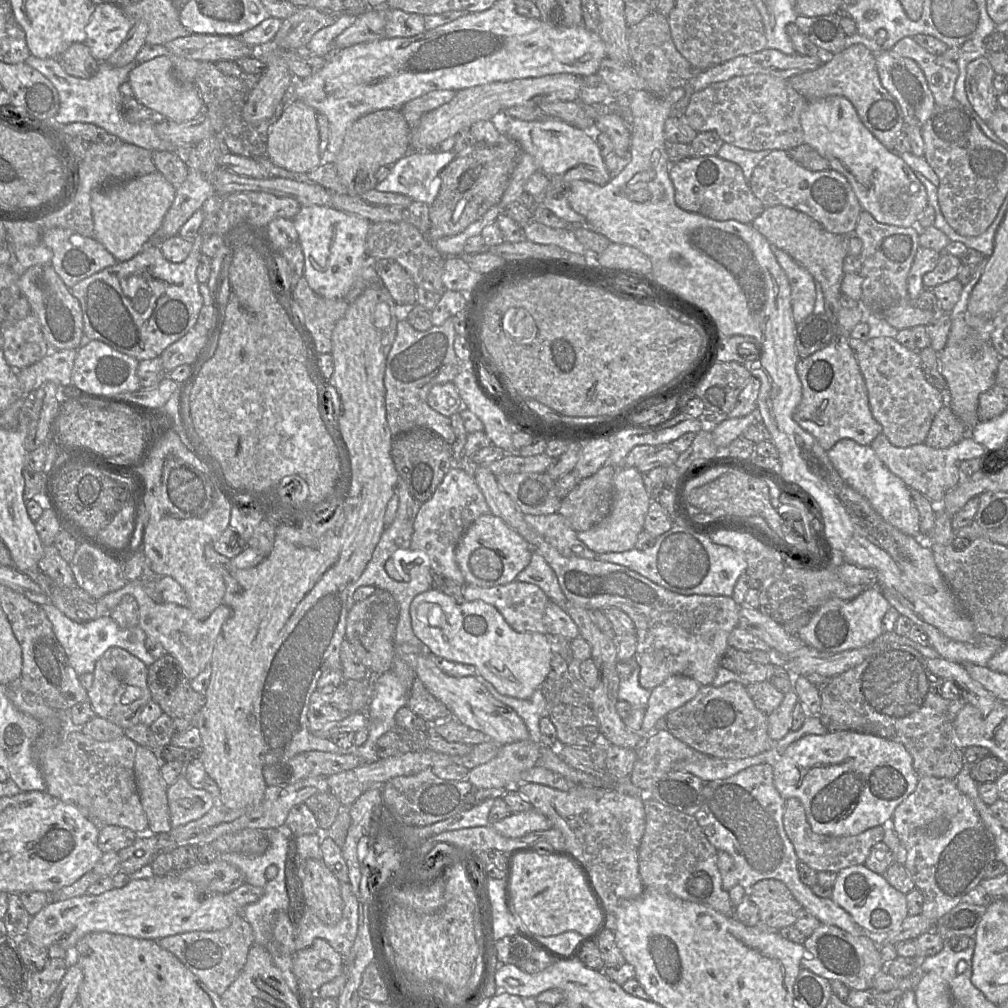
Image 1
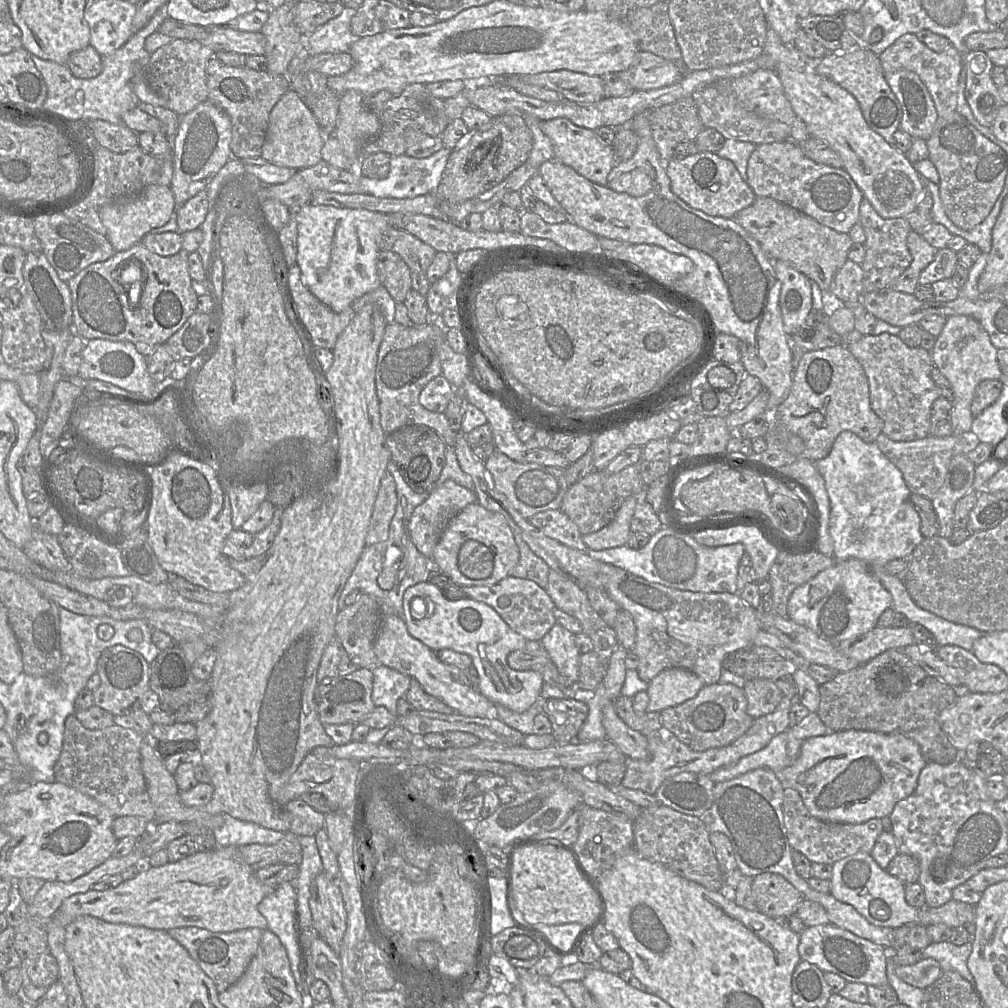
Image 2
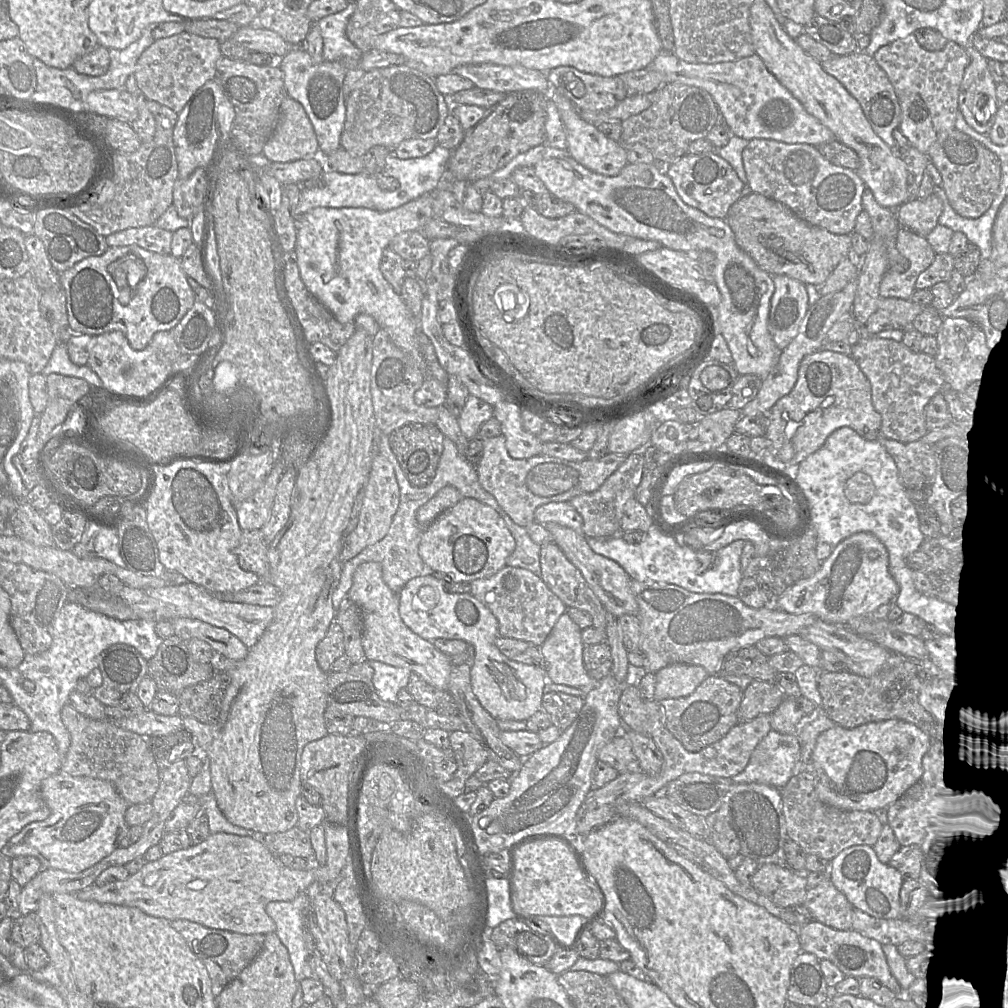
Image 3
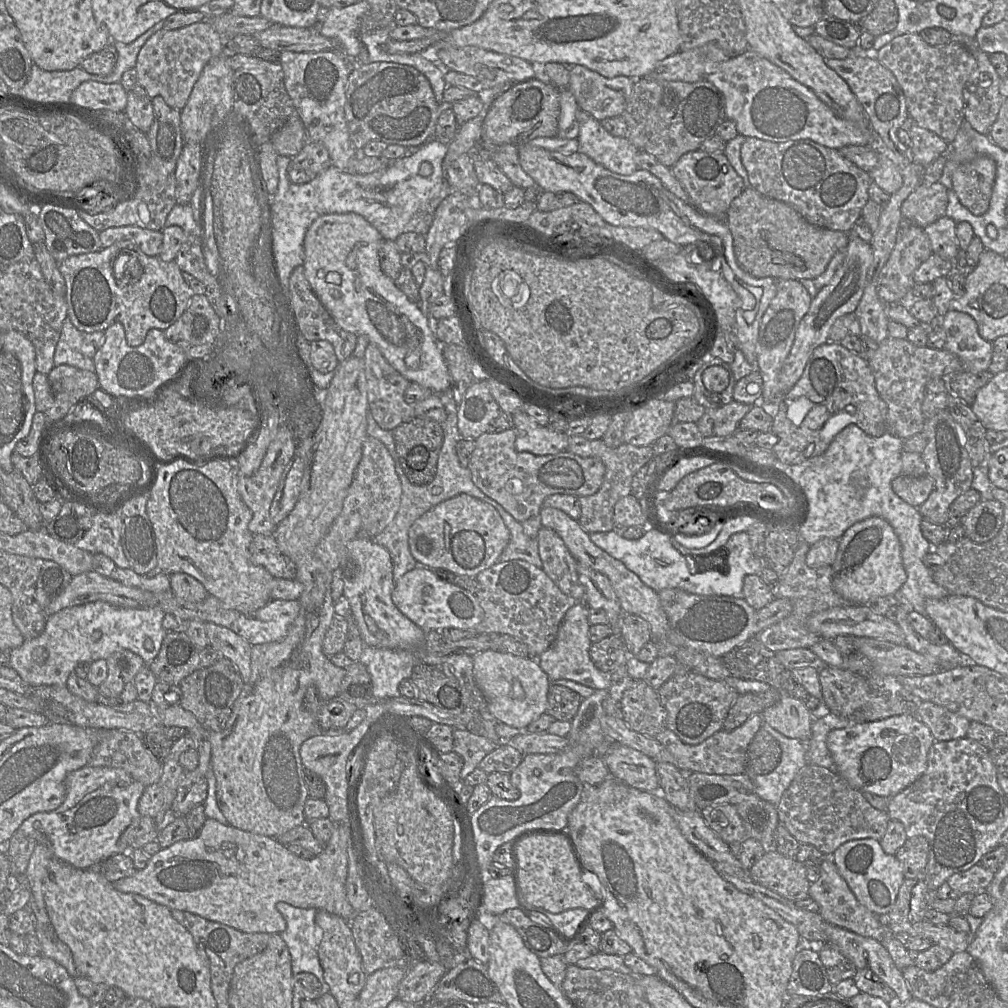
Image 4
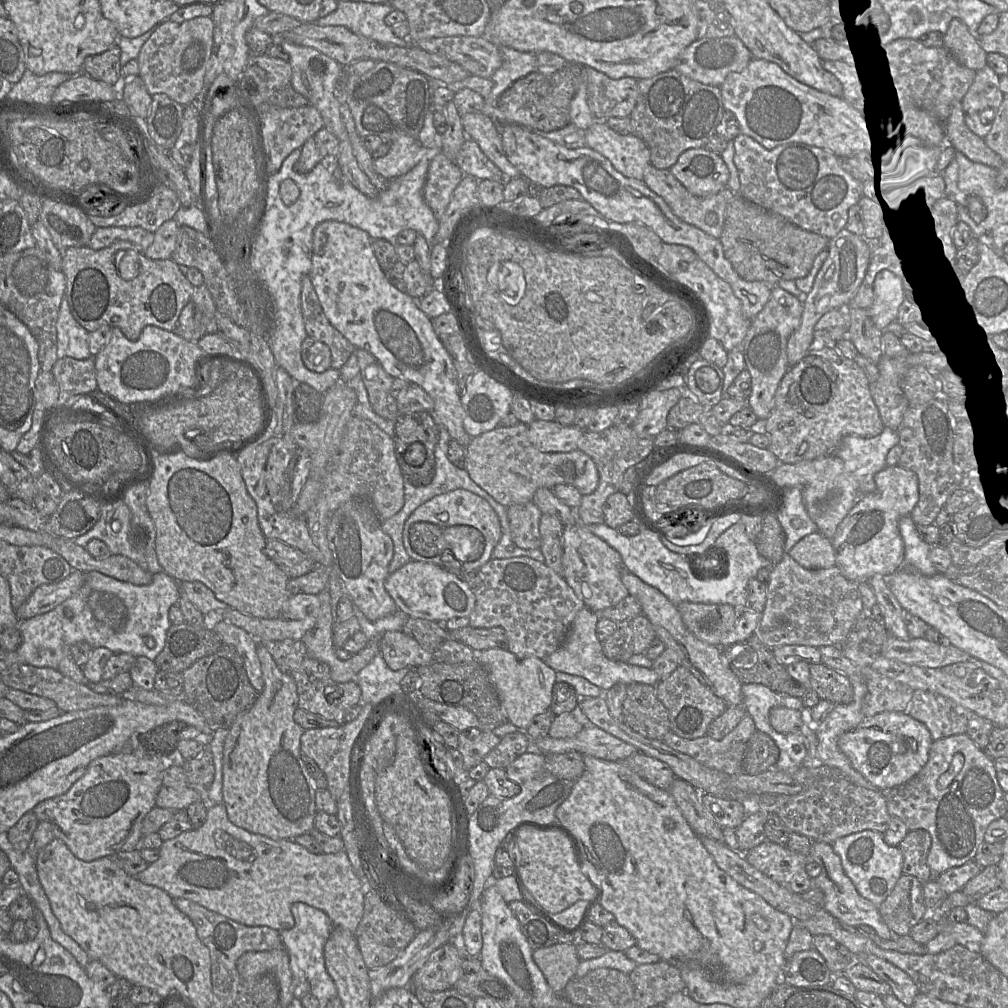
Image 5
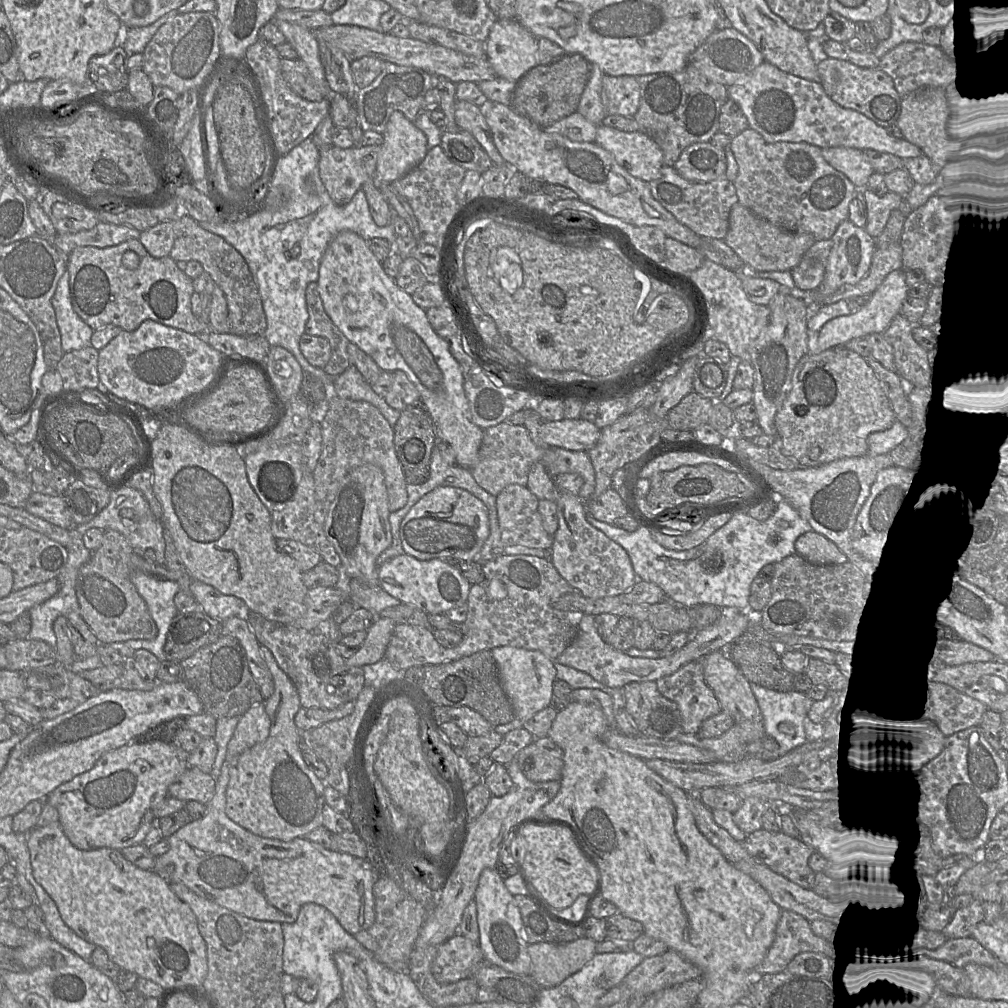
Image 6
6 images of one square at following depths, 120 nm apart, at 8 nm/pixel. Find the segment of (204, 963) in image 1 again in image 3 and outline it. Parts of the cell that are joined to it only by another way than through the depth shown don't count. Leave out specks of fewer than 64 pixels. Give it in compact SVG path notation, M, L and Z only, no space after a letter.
M184 919L170 922L172 927L183 936L192 952L205 965L211 979L214 997L218 997L226 985L255 959L265 940L263 934L245 935L227 930L213 929Z

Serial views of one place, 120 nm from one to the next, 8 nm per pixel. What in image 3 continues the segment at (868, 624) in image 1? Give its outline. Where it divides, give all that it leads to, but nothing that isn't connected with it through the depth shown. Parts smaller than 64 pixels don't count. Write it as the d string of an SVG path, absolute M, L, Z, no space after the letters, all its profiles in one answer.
M855 533L833 548L813 576L788 588L777 599L776 609L795 615L813 614L824 622L840 625L855 617L870 616L879 606L893 602L899 592L888 565L888 551L875 535Z

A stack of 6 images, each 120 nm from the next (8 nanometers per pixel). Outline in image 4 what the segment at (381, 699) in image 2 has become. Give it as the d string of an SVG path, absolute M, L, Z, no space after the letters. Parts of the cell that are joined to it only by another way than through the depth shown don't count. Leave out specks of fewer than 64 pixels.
M365 644L358 661L369 672L372 692L376 698L399 697L399 683L410 679L413 667L421 662L414 653Z

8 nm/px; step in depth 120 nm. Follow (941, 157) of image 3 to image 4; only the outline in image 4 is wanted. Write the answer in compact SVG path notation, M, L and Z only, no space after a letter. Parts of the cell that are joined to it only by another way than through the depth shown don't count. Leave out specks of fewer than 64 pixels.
M978 156L966 163L959 163L952 174L952 189L960 203L974 215L987 212L996 177L996 162L988 156Z

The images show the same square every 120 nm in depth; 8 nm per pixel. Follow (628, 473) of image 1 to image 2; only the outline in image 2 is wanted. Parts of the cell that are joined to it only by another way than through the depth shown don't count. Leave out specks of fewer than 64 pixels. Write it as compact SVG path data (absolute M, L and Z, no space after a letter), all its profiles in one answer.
M631 495L624 500L614 519L597 532L582 536L587 548L592 550L605 550L627 544L631 534L630 523L637 503L642 496Z

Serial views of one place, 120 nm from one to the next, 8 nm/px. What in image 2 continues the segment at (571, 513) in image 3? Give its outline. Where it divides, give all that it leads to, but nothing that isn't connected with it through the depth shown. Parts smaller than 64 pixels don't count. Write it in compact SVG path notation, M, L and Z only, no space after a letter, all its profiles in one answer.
M550 509L533 515L528 521L544 535L558 542L584 552L587 547L577 525L561 509Z

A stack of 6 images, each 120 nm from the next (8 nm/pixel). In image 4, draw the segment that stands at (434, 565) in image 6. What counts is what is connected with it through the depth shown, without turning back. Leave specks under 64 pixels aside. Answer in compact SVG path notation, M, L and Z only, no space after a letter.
M416 566L405 573L395 582L391 597L398 610L423 631L439 631L444 628L472 629L484 617L474 594L443 580L430 568Z

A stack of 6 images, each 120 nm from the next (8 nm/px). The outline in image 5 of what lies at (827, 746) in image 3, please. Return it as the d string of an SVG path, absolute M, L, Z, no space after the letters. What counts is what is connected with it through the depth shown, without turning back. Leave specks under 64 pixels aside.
M882 712L841 734L837 743L852 767L867 781L879 789L892 789L911 780L926 765L933 739L926 725L911 715Z

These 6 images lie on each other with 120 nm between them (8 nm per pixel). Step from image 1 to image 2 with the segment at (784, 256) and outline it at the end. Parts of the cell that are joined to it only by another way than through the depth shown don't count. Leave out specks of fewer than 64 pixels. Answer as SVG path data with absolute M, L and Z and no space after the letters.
M774 260L773 268L781 282L779 307L784 331L792 335L812 313L811 280L782 260Z

